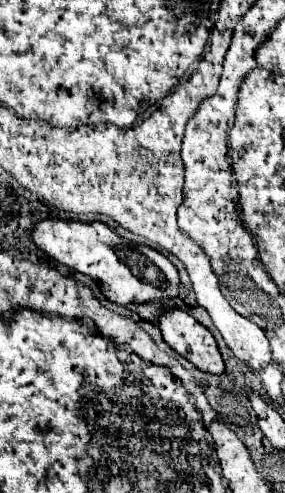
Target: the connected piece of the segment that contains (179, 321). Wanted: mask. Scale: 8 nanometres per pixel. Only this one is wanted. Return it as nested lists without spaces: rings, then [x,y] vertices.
[[[172,309],[158,317],[164,341],[182,357],[192,361],[200,371],[224,373],[224,361],[214,335],[190,313]]]

